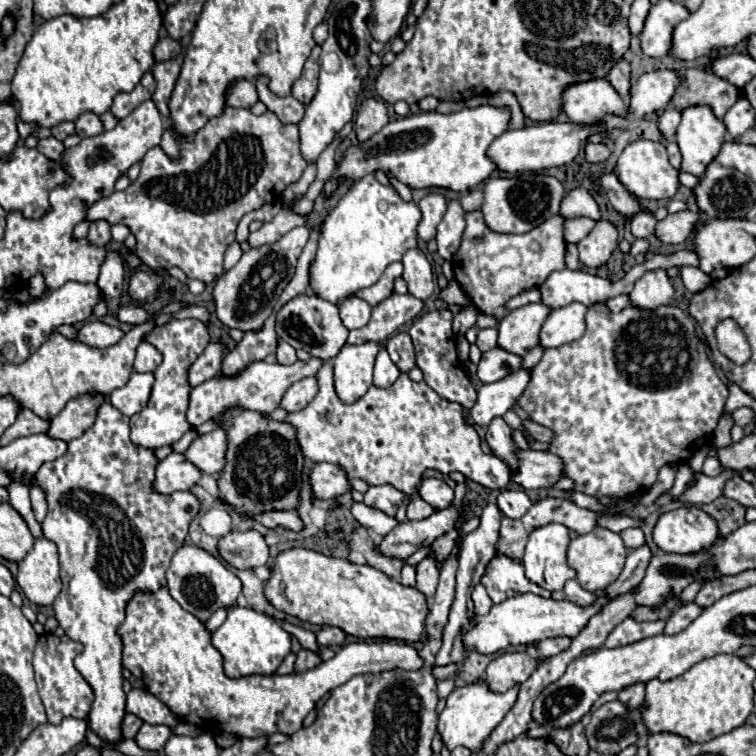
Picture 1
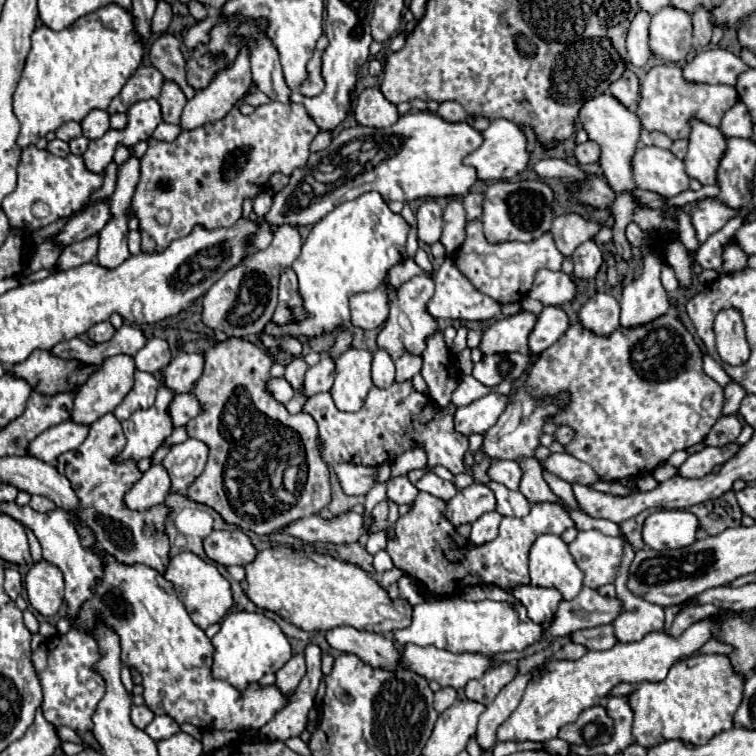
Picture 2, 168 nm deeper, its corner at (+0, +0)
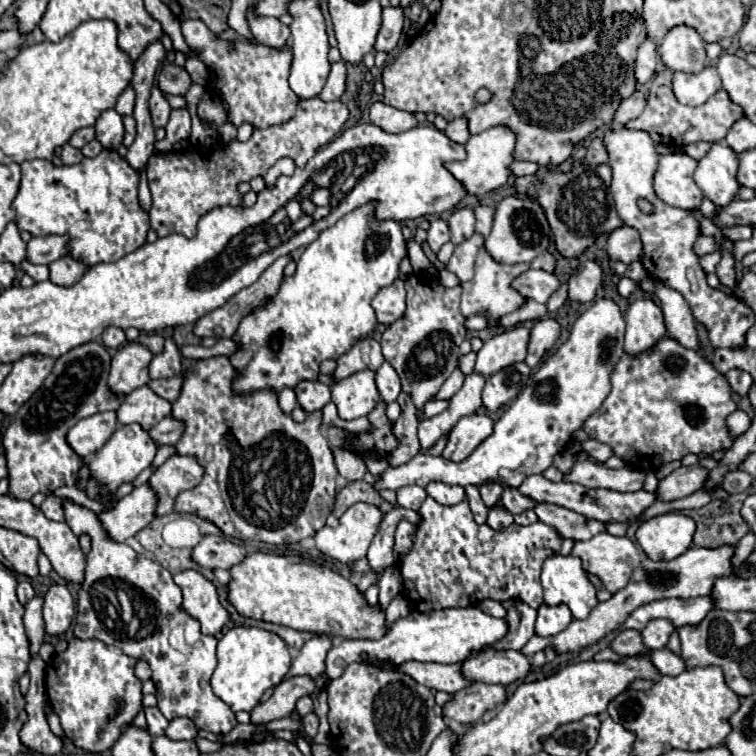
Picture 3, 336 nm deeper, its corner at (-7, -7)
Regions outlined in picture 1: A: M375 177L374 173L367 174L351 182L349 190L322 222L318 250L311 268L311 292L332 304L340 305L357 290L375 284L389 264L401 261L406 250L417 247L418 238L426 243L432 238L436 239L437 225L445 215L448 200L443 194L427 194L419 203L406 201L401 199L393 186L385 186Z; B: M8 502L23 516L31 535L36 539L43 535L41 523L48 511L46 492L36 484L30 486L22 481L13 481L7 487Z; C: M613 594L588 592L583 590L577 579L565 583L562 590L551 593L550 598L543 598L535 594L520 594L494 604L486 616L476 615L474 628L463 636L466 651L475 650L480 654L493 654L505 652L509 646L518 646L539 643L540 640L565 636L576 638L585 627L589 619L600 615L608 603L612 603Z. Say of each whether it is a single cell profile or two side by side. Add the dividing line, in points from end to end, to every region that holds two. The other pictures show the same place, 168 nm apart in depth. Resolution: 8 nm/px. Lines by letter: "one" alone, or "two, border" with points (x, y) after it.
A: two, border (418, 203), (421, 215), (416, 227), (418, 237)
B: two, border (31, 486), (29, 488), (30, 506), (33, 516), (40, 523)
C: two, border (596, 593), (590, 604), (580, 604), (569, 599), (559, 600), (550, 597)

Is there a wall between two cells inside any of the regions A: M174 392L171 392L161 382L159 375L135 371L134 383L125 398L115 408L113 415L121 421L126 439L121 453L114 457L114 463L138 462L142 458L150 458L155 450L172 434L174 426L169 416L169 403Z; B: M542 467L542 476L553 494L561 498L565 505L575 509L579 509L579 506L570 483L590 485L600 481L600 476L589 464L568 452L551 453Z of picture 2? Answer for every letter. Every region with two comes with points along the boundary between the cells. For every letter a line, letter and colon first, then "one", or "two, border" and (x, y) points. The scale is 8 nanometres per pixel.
A: two, border (161, 382), (150, 407), (137, 410), (121, 421)
B: two, border (543, 469), (551, 471), (569, 483)

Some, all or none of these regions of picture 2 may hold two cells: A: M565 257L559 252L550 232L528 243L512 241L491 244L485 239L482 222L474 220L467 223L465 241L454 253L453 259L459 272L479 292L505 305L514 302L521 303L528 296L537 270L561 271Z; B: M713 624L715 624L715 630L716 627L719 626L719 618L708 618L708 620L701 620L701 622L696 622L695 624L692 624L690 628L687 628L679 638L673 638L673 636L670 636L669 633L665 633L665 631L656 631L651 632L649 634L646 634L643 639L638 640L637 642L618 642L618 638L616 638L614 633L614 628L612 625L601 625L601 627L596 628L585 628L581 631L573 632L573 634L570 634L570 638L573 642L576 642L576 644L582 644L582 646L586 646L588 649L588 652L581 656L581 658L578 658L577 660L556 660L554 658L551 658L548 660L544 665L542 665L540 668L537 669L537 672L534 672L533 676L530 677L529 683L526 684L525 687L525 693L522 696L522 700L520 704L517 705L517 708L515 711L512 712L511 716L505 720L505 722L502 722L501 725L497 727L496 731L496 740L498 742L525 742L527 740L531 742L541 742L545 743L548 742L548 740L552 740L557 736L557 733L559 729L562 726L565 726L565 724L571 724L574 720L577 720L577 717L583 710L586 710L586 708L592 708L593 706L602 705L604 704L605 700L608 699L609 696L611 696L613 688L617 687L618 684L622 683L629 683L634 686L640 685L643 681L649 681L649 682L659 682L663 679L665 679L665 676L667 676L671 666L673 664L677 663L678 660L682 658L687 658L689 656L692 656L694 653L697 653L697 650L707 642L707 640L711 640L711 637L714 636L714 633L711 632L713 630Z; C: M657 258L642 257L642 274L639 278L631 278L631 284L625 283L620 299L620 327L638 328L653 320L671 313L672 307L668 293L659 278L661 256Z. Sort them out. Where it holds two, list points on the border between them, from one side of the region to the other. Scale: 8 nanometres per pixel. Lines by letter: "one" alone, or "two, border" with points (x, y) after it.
A: one
B: two, border (617, 643), (607, 649), (588, 650)
C: one

